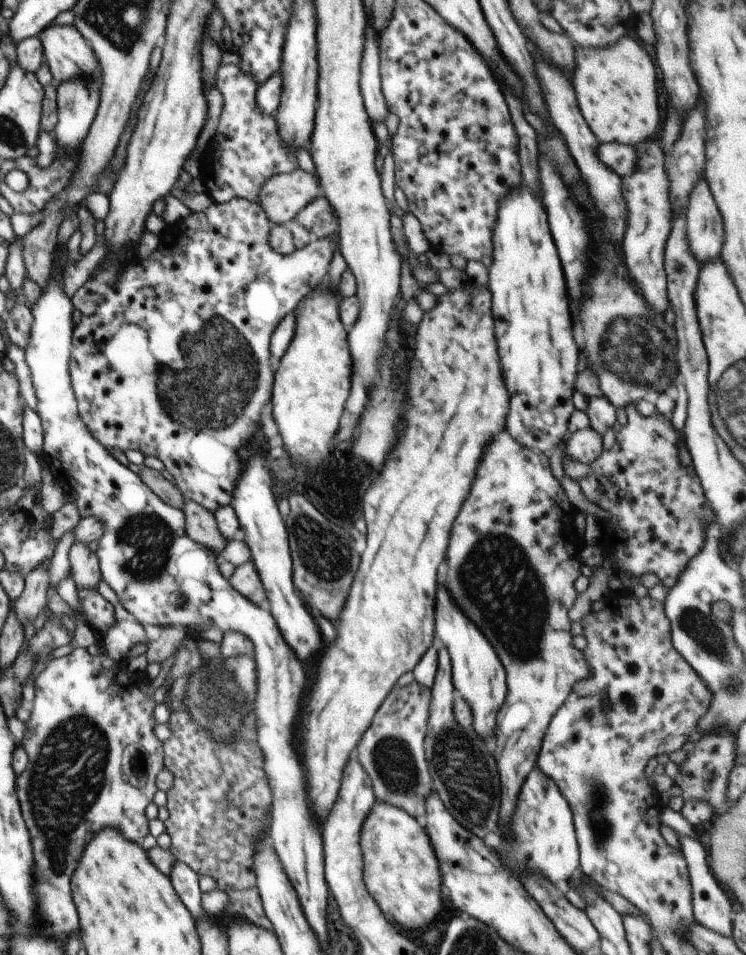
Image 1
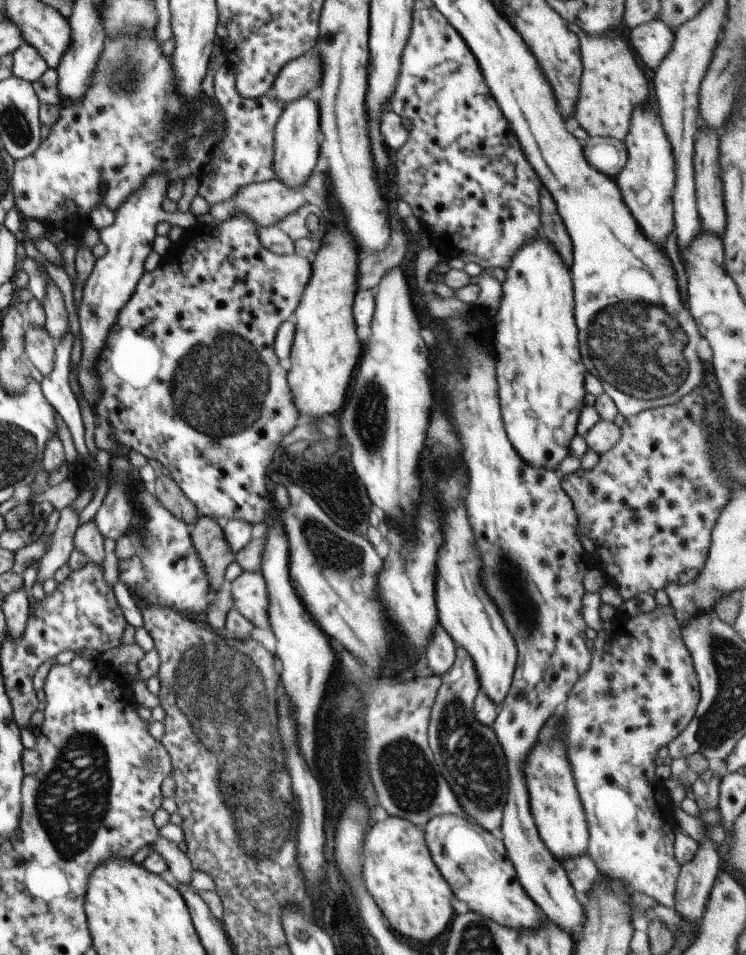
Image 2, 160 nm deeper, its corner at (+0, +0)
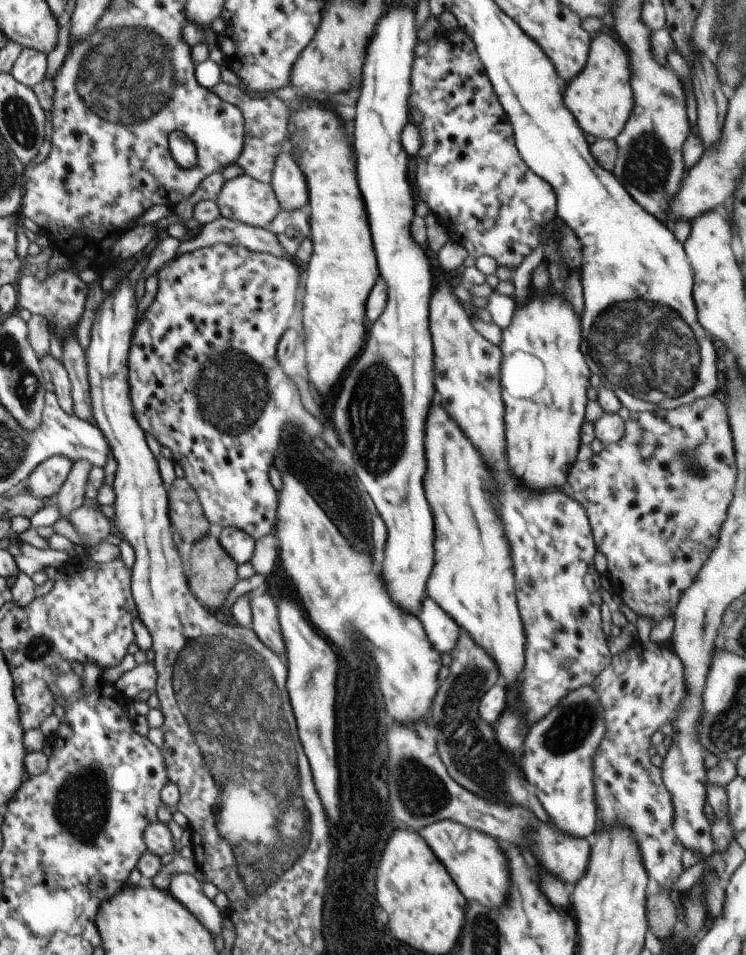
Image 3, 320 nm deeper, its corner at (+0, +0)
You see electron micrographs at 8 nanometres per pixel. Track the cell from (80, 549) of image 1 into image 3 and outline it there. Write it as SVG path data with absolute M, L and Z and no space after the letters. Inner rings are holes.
M98 502L82 503L69 514L69 521L83 540L83 547L94 546L110 534L112 522L100 511Z

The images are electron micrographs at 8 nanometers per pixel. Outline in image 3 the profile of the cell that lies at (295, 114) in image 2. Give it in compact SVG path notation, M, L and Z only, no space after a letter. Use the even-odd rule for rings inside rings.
M291 150L278 155L270 183L282 211L302 209L309 201L307 180Z

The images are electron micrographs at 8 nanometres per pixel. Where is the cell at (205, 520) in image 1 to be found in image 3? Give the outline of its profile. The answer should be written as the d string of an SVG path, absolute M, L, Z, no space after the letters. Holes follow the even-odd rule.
M208 534L193 544L190 572L187 578L189 589L198 600L202 600L202 604L209 610L213 612L223 610L227 596L231 594L231 590L240 580L236 568L238 568L237 562L223 549L219 540Z

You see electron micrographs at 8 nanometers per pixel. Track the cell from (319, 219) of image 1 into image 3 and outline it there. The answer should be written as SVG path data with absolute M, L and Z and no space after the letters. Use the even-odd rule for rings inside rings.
M302 209L280 211L269 224L268 229L280 243L288 258L297 253L302 241L311 236L309 216Z

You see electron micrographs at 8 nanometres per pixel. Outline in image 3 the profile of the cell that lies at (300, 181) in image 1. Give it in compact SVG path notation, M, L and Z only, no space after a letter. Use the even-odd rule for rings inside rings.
M246 174L225 181L215 201L222 217L265 229L282 210L271 183L263 183Z

